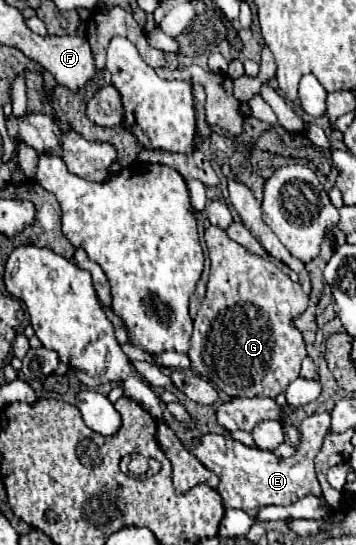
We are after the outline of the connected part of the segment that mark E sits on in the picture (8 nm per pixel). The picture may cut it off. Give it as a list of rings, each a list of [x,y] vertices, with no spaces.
[[[331,411],[305,417],[299,423],[301,445],[297,447],[297,453],[287,459],[275,457],[271,451],[247,447],[231,437],[227,441],[227,437],[213,435],[213,433],[207,433],[195,439],[191,453],[215,473],[221,473],[225,469],[225,475],[217,475],[219,477],[217,491],[223,497],[225,507],[251,513],[265,505],[289,505],[305,495],[321,495],[321,485],[315,475],[313,459],[321,449],[321,443],[323,443],[325,433],[329,431],[329,425],[331,425]]]

